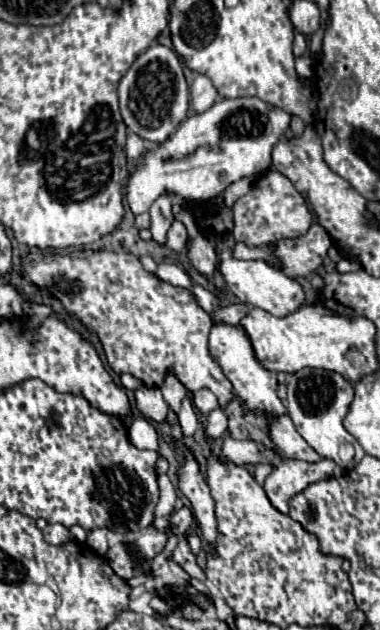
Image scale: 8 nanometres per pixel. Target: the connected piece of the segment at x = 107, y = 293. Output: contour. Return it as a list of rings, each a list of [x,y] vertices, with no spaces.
[[[92,249],[70,255],[28,253],[24,257],[22,273],[34,285],[46,287],[62,301],[68,313],[96,331],[108,365],[118,375],[130,373],[146,387],[160,387],[166,369],[174,367],[178,379],[190,393],[208,387],[218,397],[220,409],[234,399],[230,381],[208,351],[208,335],[212,327],[210,315],[198,307],[190,291],[172,287],[144,271],[136,255]]]

